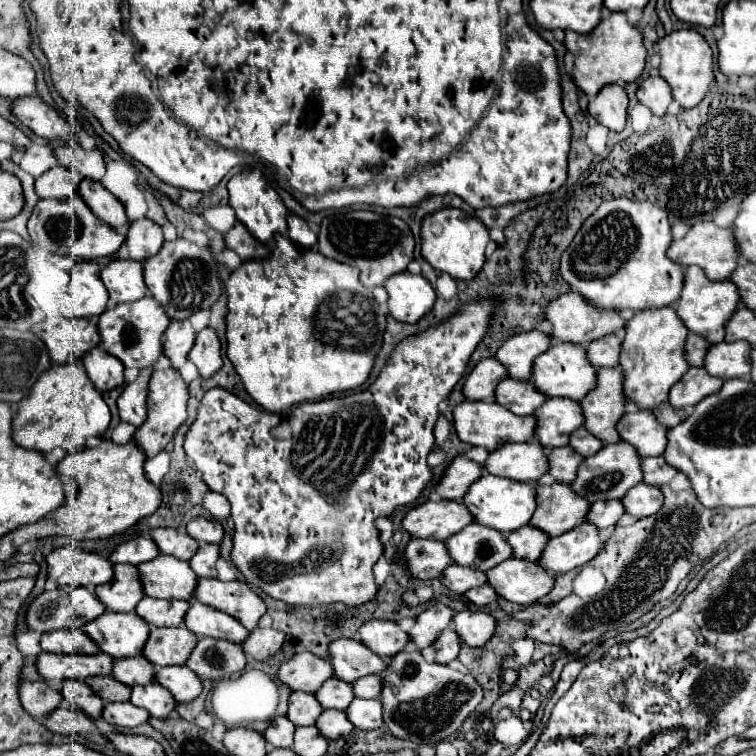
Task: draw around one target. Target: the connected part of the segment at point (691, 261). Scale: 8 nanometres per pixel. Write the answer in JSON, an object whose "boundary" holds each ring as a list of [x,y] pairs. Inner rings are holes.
{"boundary":[[[713,221],[693,225],[683,239],[671,243],[667,255],[679,265],[699,265],[711,281],[729,279],[731,273],[735,271],[735,265],[739,263],[739,249],[735,249],[735,237],[731,237],[731,229],[717,227]]]}

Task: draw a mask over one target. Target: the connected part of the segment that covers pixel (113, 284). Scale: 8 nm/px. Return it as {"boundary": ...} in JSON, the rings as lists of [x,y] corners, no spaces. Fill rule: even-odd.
{"boundary":[[[115,259],[103,271],[101,279],[109,291],[113,305],[139,301],[147,295],[143,283],[143,267],[131,259]]]}

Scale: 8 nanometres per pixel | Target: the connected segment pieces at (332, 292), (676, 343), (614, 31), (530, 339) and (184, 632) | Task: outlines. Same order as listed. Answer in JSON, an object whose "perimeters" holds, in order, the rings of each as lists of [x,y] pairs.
{"perimeters":[[[[276,234],[274,242],[273,251],[271,251],[269,257],[265,257],[263,261],[255,261],[255,259],[243,261],[241,267],[235,269],[229,275],[229,279],[225,281],[225,293],[227,293],[227,317],[225,317],[225,321],[227,321],[227,357],[233,363],[235,371],[239,373],[247,393],[263,409],[267,409],[271,413],[281,413],[281,411],[291,409],[293,405],[299,405],[299,403],[305,403],[305,401],[317,401],[317,399],[323,399],[323,397],[327,397],[327,395],[331,395],[335,391],[355,389],[355,387],[363,385],[365,379],[371,373],[375,355],[377,355],[377,351],[381,349],[381,343],[383,343],[385,317],[379,313],[371,291],[369,291],[369,297],[367,297],[367,289],[359,283],[359,269],[355,269],[351,265],[345,265],[345,263],[339,263],[339,261],[333,261],[329,257],[323,257],[317,251],[299,249],[297,245],[293,245],[283,235]]],[[[673,307],[645,309],[635,313],[635,317],[625,325],[625,339],[621,349],[621,367],[625,369],[625,395],[631,403],[641,409],[655,409],[659,403],[667,401],[669,389],[687,373],[685,341],[687,327],[679,321]]],[[[609,13],[609,17],[603,17],[601,23],[587,35],[567,31],[565,33],[565,47],[573,55],[573,69],[571,79],[573,83],[589,97],[595,99],[601,87],[609,83],[629,83],[637,81],[643,67],[645,67],[645,47],[643,47],[643,35],[639,29],[627,23],[625,13]]],[[[533,329],[507,339],[495,357],[509,369],[509,375],[513,379],[527,381],[531,379],[535,357],[539,357],[539,353],[547,351],[549,347],[551,347],[551,335]]],[[[151,627],[151,635],[145,643],[143,657],[147,657],[153,665],[185,665],[187,657],[191,657],[191,649],[195,649],[195,633],[187,627],[161,629]]]]}

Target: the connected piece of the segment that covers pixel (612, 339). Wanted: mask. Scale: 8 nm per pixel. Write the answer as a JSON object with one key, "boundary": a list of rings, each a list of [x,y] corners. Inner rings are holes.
{"boundary":[[[617,335],[601,337],[587,345],[587,357],[595,367],[617,367],[619,365],[619,345]]]}

